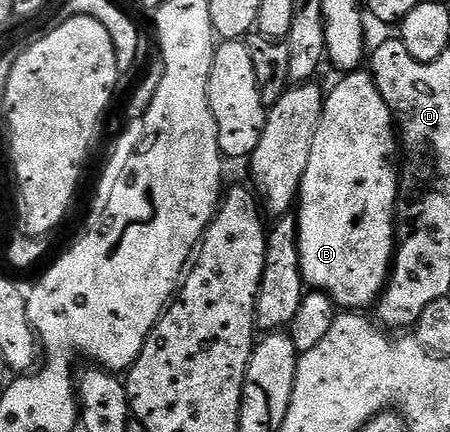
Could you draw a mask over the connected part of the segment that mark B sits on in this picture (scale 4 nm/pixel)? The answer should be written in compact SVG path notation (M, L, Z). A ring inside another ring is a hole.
M358 70L356 72L351 72L342 75L340 79L341 81L339 81L333 89L328 89L325 98L325 105L323 106L323 114L319 118L319 126L315 130L315 142L311 142L311 158L307 162L307 170L305 171L305 173L303 174L303 178L301 179L299 207L296 209L295 212L297 218L297 237L299 238L299 258L301 259L301 279L305 281L306 285L308 285L310 289L322 292L325 296L330 296L330 298L333 300L334 305L336 305L338 309L365 310L361 308L367 307L368 304L369 307L376 305L381 293L385 291L385 284L389 281L389 270L393 267L393 254L395 251L395 213L397 211L397 185L399 183L399 164L395 157L398 155L399 152L399 140L398 137L395 135L395 121L393 119L393 115L389 112L387 102L383 102L383 98L381 97L381 95L379 94L379 90L375 86L375 82L373 81L372 75L370 75L368 71Z

